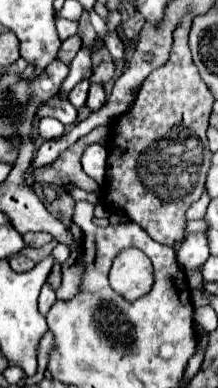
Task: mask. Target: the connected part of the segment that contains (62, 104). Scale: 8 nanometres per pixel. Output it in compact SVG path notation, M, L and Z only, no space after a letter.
M54 94L54 96L48 98L48 100L46 100L37 111L36 117L33 121L34 129L31 133L31 140L35 142L39 136L38 124L42 118L58 118L62 124L68 126L68 124L74 124L74 122L76 122L76 116L78 116L78 110L68 102L66 96Z

